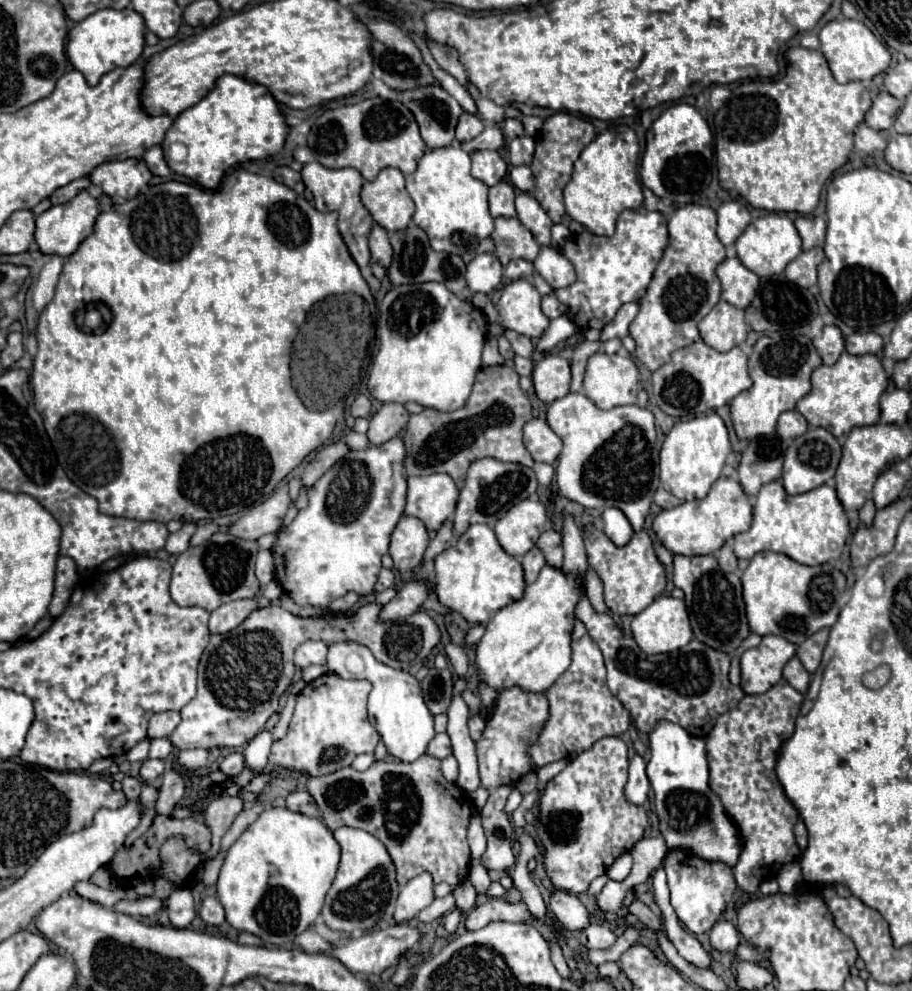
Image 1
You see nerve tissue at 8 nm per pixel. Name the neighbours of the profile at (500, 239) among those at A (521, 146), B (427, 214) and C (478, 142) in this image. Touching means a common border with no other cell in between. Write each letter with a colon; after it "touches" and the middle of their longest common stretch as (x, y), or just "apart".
A: apart
B: touches (493, 227)
C: apart

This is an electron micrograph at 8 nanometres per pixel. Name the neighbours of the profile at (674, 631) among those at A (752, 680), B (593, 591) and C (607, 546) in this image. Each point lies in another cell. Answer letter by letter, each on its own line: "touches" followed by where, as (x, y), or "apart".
A: apart
B: apart
C: touches (649, 604)

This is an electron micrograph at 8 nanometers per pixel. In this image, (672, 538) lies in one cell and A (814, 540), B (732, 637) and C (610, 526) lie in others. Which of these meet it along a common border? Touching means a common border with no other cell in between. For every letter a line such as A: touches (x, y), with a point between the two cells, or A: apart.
A: touches (751, 521)
B: touches (694, 555)
C: apart

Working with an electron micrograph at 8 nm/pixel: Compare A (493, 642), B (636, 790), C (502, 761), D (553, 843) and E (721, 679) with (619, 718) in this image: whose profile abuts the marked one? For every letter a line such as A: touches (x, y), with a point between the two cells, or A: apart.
A: touches (570, 657)
B: apart
C: touches (538, 732)
D: touches (596, 742)
E: touches (605, 670)

